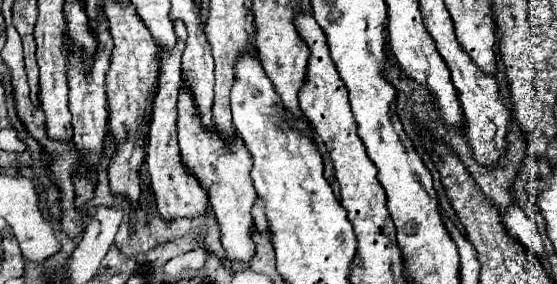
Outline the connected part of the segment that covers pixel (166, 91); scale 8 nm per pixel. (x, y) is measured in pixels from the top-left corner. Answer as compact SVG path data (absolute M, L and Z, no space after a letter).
M174 23L176 31L176 47L164 55L164 63L160 65L160 81L158 91L154 95L152 103L152 115L150 115L150 133L148 133L148 145L146 145L146 171L150 177L150 187L156 195L156 211L164 221L176 221L180 217L196 219L202 217L208 211L208 197L200 183L192 179L184 171L184 165L180 163L180 149L176 139L176 99L180 93L180 65L182 65L182 51L186 47L186 27L182 23Z

